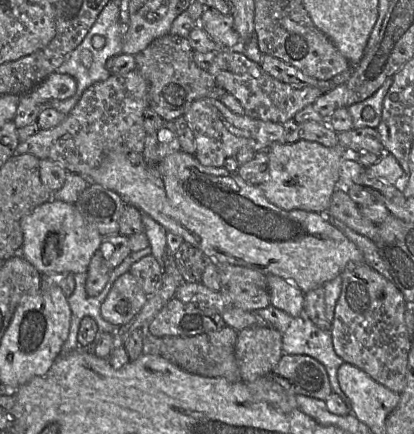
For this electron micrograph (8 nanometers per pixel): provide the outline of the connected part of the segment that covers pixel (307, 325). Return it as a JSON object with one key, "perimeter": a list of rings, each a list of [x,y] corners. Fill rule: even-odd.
{"perimeter":[[[269,305],[253,313],[255,313],[261,321],[281,333],[283,353],[289,355],[308,355],[322,363],[327,371],[333,391],[342,398],[349,411],[352,410],[351,401],[345,395],[339,384],[337,373],[339,367],[344,363],[344,360],[338,356],[334,350],[331,331],[324,331],[317,327],[312,320],[309,319],[304,310],[298,317],[292,317],[283,310]]]}

